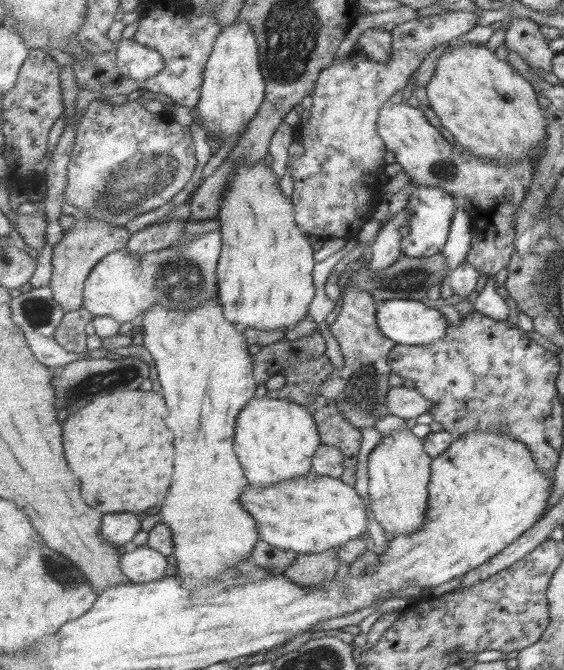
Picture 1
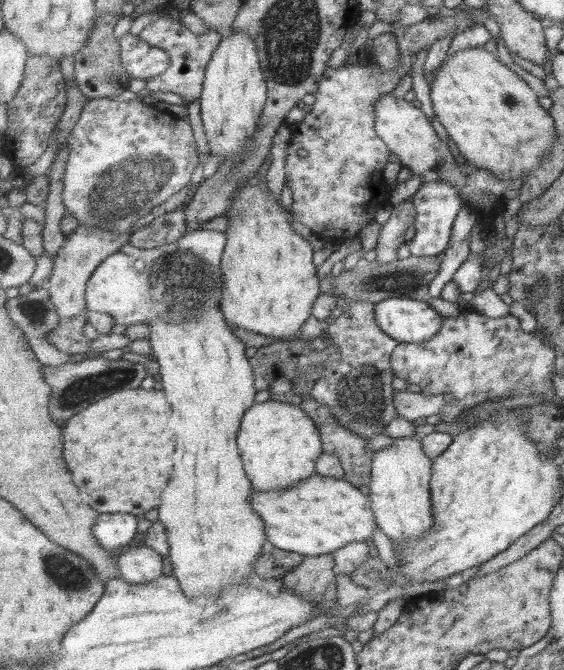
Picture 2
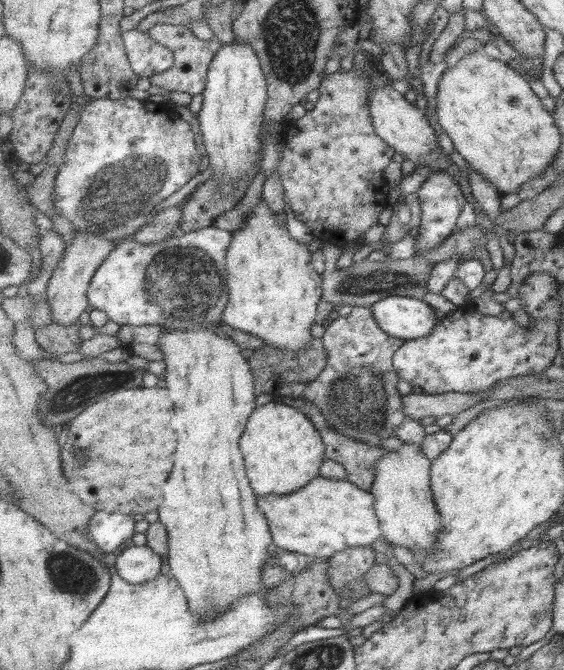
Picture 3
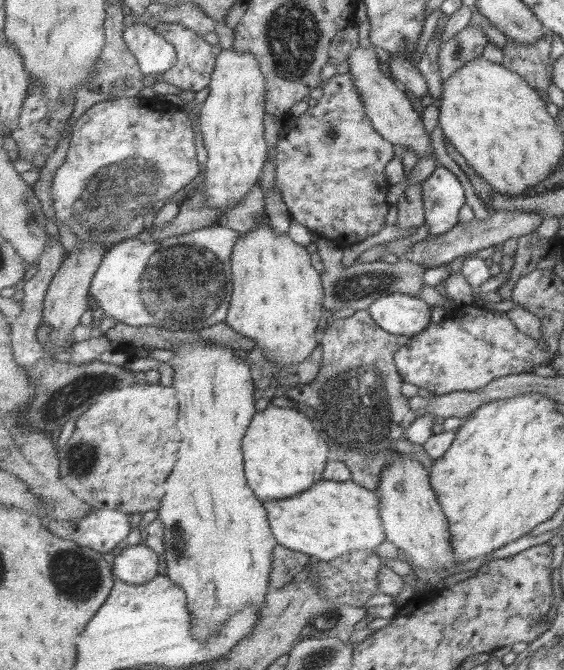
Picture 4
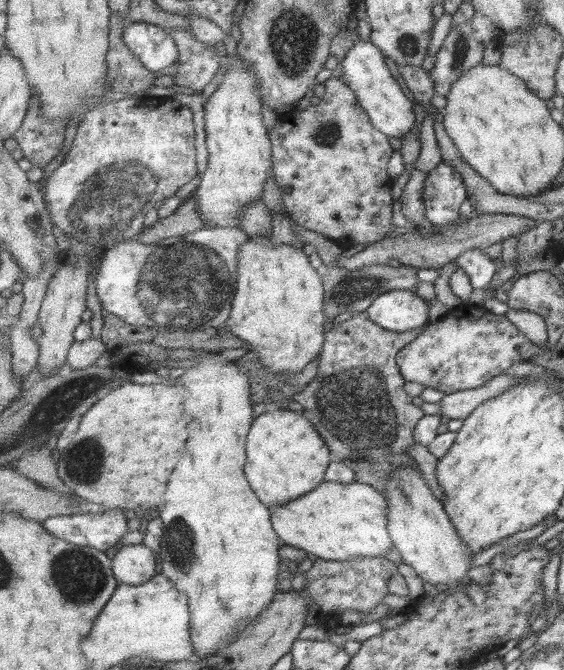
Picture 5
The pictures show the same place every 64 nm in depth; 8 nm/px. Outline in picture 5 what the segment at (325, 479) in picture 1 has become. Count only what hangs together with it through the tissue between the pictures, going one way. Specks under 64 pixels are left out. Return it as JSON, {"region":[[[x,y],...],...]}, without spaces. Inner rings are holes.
{"region":[[[325,480],[308,495],[270,510],[279,538],[319,559],[345,562],[355,557],[383,557],[394,545],[388,529],[389,501],[370,484]]]}

